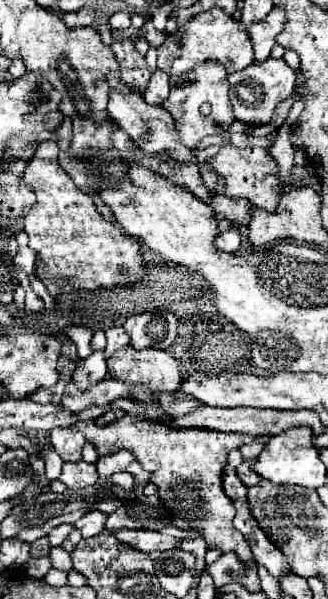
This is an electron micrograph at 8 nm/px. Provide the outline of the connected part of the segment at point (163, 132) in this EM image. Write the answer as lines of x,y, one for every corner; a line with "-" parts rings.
111,90
109,94
109,104
107,104
107,112
109,116
133,138
133,140
141,140
143,136
147,136
147,140
141,146
147,146
149,154
157,154
157,152
167,152
169,156
173,156
175,160
181,162
191,162
195,164
195,156
191,154
189,148
185,148
179,140
179,134
175,130
175,122
171,118
169,112
165,112
161,106
149,106
141,94
135,92
121,92
121,90

